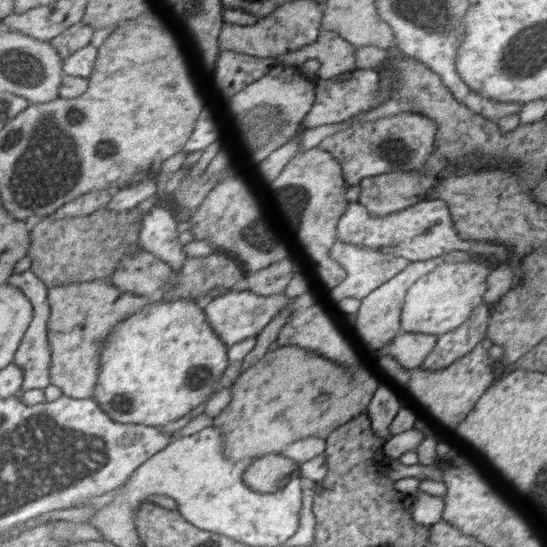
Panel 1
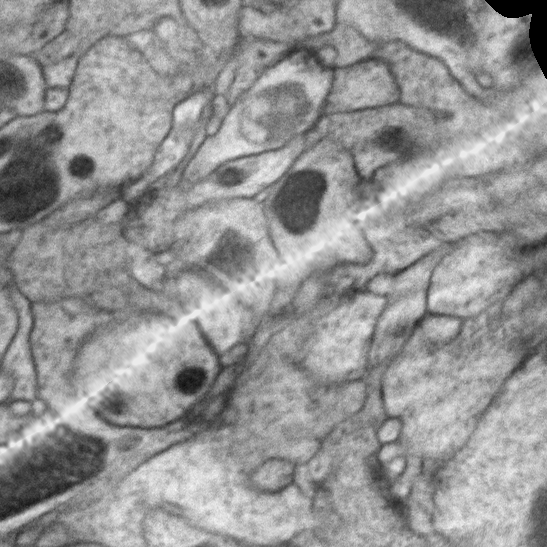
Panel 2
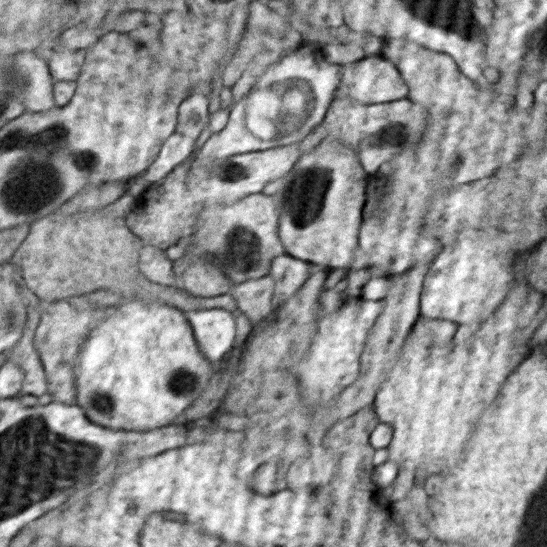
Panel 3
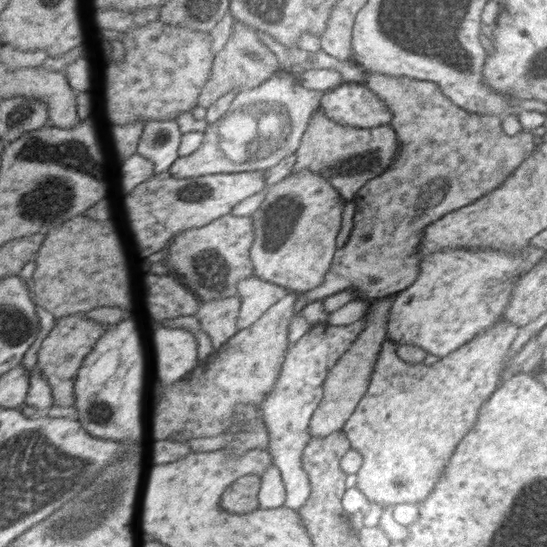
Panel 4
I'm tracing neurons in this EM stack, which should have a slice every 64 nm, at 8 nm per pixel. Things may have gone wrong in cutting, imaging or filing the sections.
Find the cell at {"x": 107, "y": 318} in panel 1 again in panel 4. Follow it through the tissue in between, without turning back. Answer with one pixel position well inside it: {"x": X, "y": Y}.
{"x": 72, "y": 338}

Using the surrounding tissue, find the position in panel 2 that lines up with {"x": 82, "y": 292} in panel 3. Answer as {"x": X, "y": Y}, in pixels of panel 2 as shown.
{"x": 75, "y": 297}

